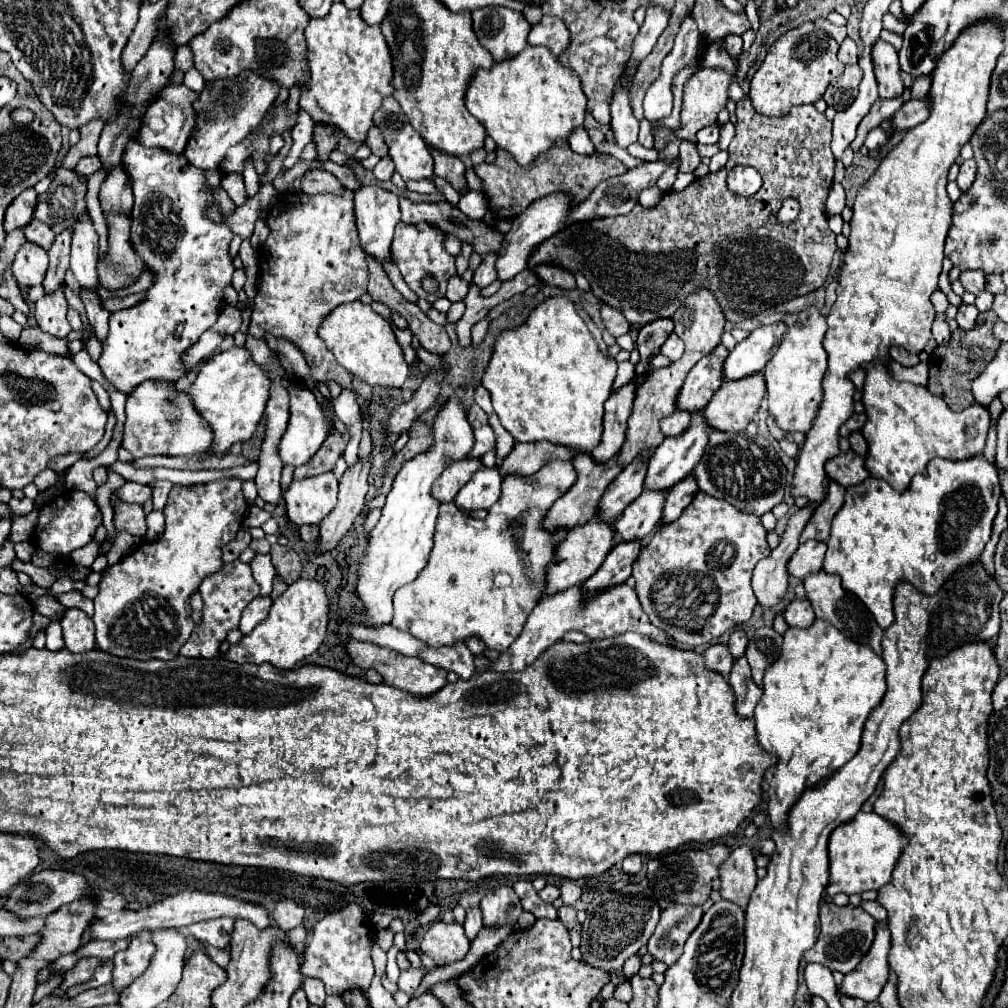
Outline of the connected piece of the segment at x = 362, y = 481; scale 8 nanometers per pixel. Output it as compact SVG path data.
M372 460L370 464L358 462L352 470L344 472L340 480L338 504L334 512L330 512L320 522L320 536L318 536L318 546L314 554L324 554L334 550L340 544L340 540L346 536L346 532L352 528L354 518L362 512L366 502L370 466L372 466Z

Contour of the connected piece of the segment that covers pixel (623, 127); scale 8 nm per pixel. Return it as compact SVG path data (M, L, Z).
M626 80L622 90L618 90L612 98L612 120L610 128L614 132L614 142L620 148L628 148L638 138L638 120L632 116L630 108L630 86L632 82Z

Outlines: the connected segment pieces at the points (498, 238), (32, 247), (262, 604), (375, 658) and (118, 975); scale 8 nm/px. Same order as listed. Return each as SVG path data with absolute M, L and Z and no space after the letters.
M400 196L400 212L402 212L402 222L406 224L418 224L418 222L428 222L446 234L454 234L462 242L468 242L474 246L474 252L486 254L486 252L500 252L504 236L482 224L480 220L468 220L464 212L458 208L452 208L446 202L434 202L434 204L424 204L424 202L412 202L408 198Z
M24 244L12 262L12 272L20 286L30 288L42 284L46 274L46 264L48 264L46 250L38 248L36 244Z
M266 596L266 598L256 598L252 600L244 610L242 610L242 618L240 618L240 624L238 624L238 630L242 634L250 634L254 630L256 624L262 622L262 618L268 616L268 610L270 610L270 604L272 600Z
M352 638L346 642L346 652L348 652L354 666L358 666L362 670L374 668L382 676L382 682L386 682L394 688L400 688L404 692L410 692L412 696L418 696L418 698L430 696L446 684L446 672L442 672L442 668L434 668L432 664L426 664L424 660L418 660L418 656L408 658L408 656L402 656L394 650L376 646L372 642L360 642L360 640L352 640Z
M132 938L128 950L118 952L114 956L114 968L112 968L112 986L120 994L126 986L130 986L144 970L146 964L150 964L150 956L154 954L154 944L146 942L142 944L138 938Z

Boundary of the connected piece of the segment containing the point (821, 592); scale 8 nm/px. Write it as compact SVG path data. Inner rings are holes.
M824 570L810 574L804 578L804 588L806 588L806 598L812 602L812 608L816 612L816 618L830 622L832 626L836 626L846 638L858 642L858 644L868 644L876 654L882 652L880 642L884 636L884 630L876 624L876 620L872 618L872 614L866 610L866 606L852 594L846 592L840 584L840 576L836 574L828 574Z

